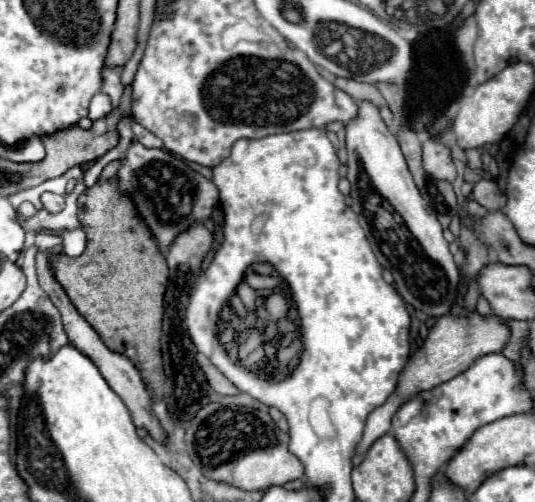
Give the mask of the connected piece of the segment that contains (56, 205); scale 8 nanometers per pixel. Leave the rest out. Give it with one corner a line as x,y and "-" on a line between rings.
44,192
42,194
42,204
48,212
60,212
64,208
64,196
52,194
52,192

